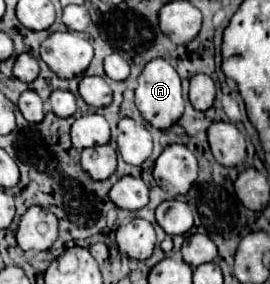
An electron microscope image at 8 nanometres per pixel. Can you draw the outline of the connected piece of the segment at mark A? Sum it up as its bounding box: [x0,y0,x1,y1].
[135,57,181,129]

